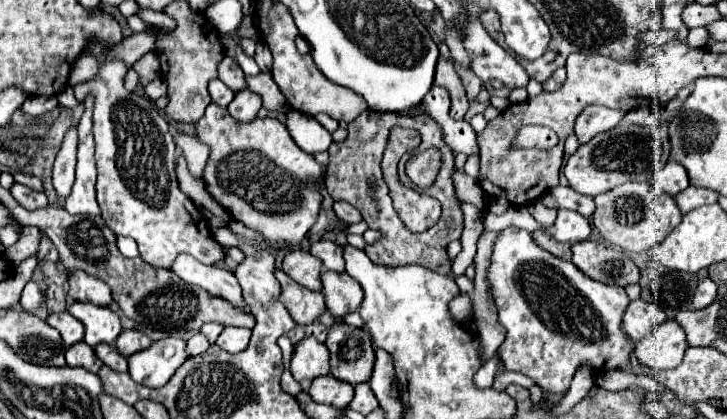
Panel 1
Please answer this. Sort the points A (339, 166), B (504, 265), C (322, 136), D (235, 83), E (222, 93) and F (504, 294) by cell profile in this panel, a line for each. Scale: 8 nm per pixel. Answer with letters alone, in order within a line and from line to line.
A
B F
C
D
E

